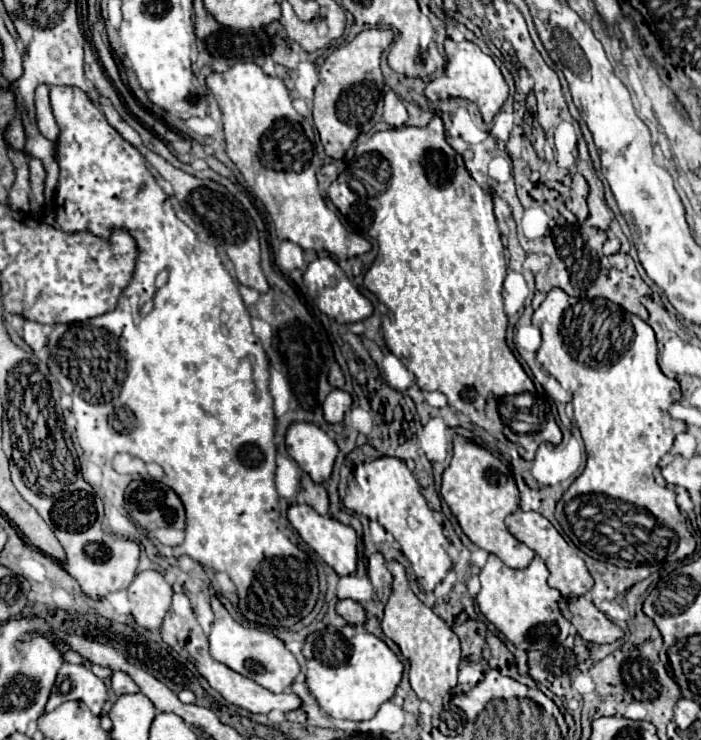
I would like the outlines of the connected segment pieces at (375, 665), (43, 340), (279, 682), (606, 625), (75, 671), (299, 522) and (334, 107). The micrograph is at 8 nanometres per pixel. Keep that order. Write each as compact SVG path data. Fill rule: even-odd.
M351 624L343 628L327 626L325 632L309 634L303 656L309 692L319 702L319 708L331 718L353 722L373 718L379 706L393 698L403 678L403 664L391 648L375 634L363 632Z
M27 320L23 326L23 340L33 348L33 352L39 352L47 344L47 336L43 332L43 324Z
M217 596L211 598L211 608L215 614L215 620L213 620L211 632L209 632L211 656L217 662L223 662L231 670L255 680L259 686L263 686L271 692L287 690L293 684L295 676L299 674L299 662L287 650L287 646L267 629L255 625L243 626L239 622L235 622Z
M579 596L577 600L559 600L561 614L577 628L577 634L595 644L611 644L623 636L623 630L607 620L607 616L595 608L591 600Z
M65 662L57 674L45 712L55 710L67 700L81 700L95 716L99 716L107 702L107 688L91 670Z
M293 504L289 508L289 522L299 532L299 536L323 558L327 566L331 566L339 576L349 576L357 570L357 534L351 526L341 524L339 520L333 520L331 516L317 514L307 504Z
M369 28L359 32L349 44L333 50L319 70L319 84L315 86L313 118L319 130L325 154L343 158L363 126L373 118L375 108L383 100L383 74L379 68L381 52L393 42L389 28Z

